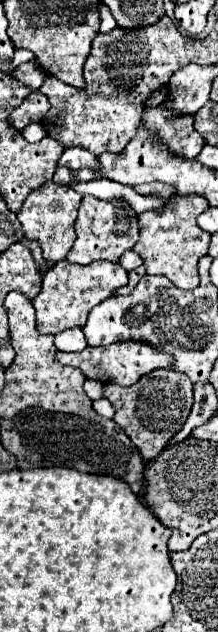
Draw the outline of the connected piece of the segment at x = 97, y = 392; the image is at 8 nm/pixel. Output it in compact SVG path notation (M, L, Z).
M86 379L84 382L84 391L87 393L87 397L89 399L93 399L93 401L97 401L97 399L101 399L103 397L103 387L104 384L97 380Z

